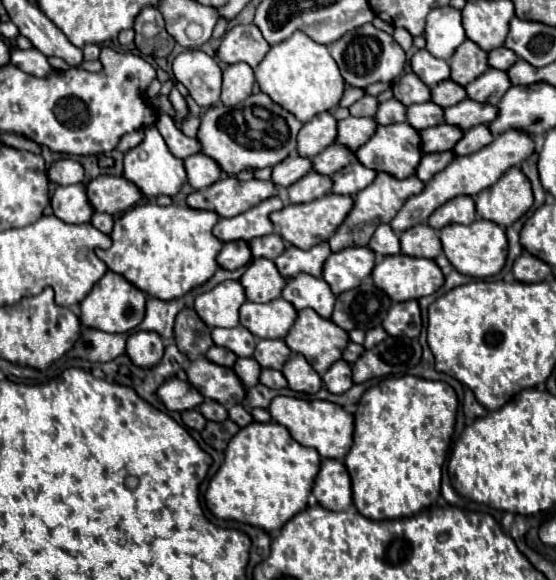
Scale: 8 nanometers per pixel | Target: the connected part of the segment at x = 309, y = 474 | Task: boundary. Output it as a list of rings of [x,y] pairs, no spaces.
[[[252,422],[244,426],[226,448],[226,458],[206,492],[206,506],[220,520],[238,520],[264,528],[280,530],[294,514],[308,504],[316,474],[320,470],[320,454],[314,448],[300,446],[278,422]]]

